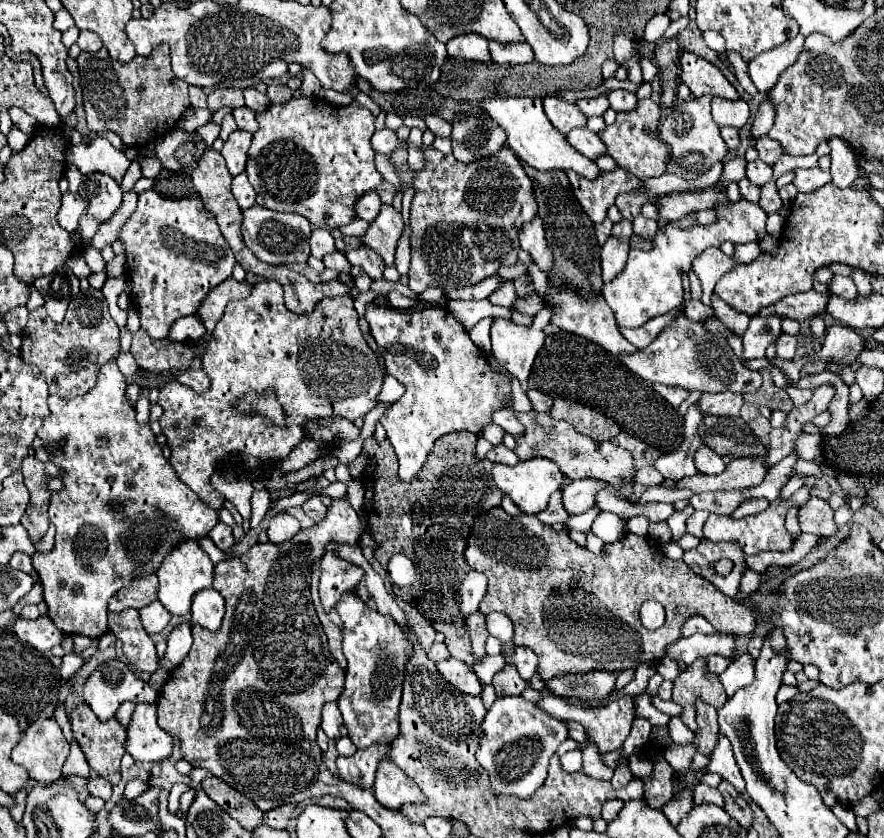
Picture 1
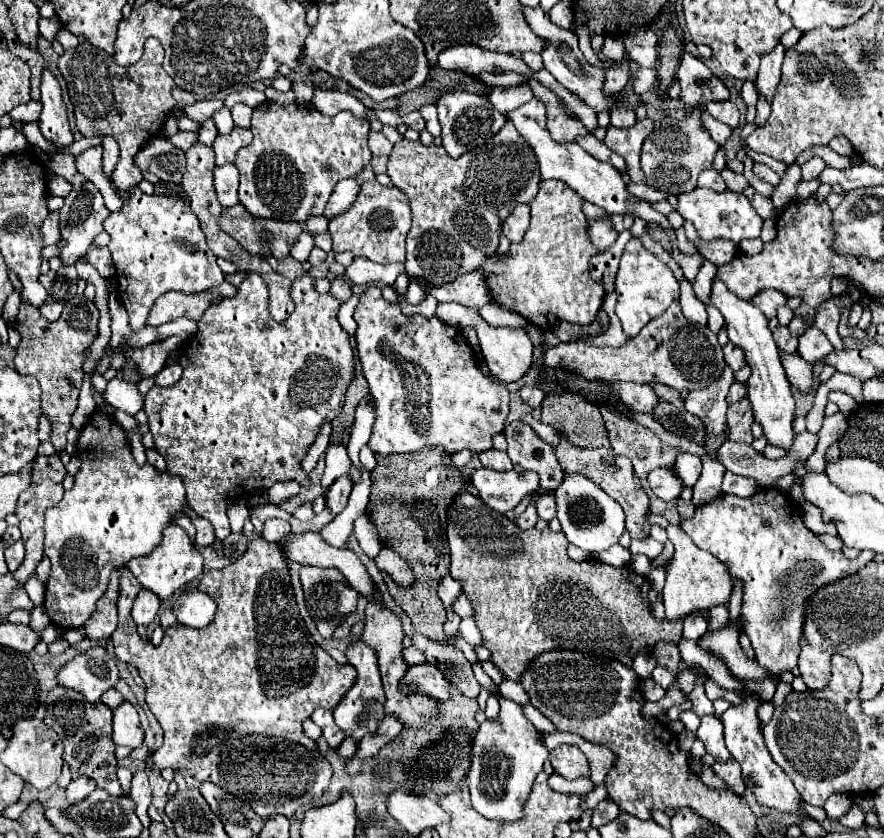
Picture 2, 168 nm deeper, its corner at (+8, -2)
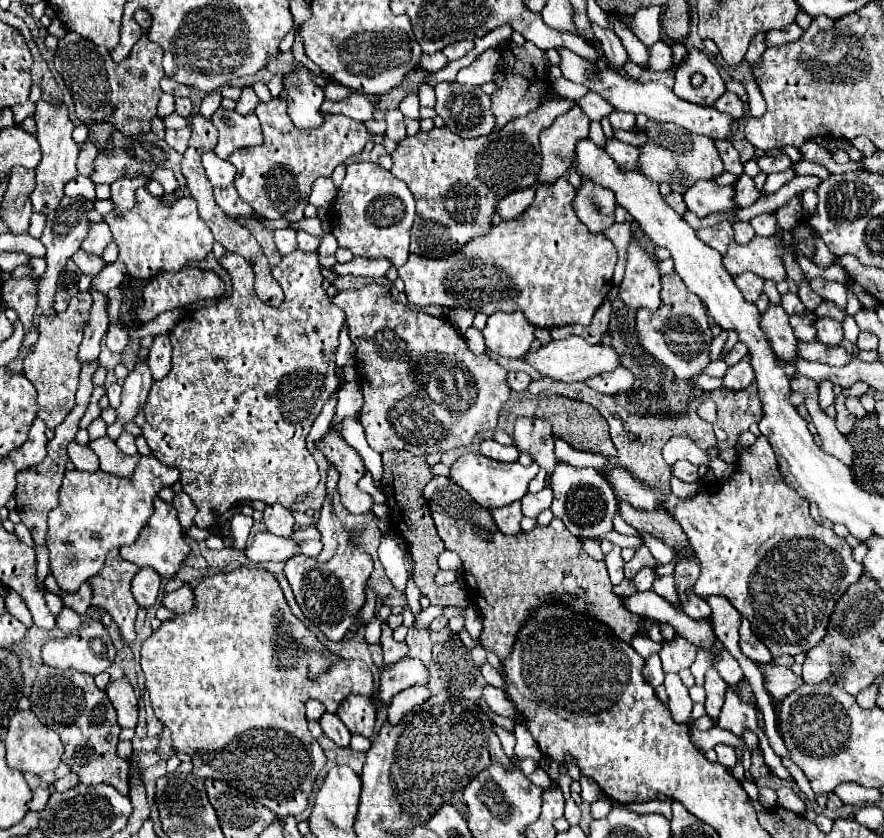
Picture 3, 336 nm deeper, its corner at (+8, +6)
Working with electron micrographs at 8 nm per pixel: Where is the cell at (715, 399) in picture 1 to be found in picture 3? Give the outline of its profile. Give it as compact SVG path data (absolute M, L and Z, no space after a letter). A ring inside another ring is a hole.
M746 355L746 359L742 359L742 363L736 363L734 367L730 367L728 373L724 375L724 387L730 391L744 389L752 381L754 381L754 371L750 367L750 355Z

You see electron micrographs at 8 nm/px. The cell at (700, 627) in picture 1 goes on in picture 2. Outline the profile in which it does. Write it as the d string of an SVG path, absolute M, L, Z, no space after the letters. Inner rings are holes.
M690 615L690 617L684 621L684 633L682 633L682 637L696 641L696 639L702 637L706 631L708 631L706 619L704 619L702 615Z

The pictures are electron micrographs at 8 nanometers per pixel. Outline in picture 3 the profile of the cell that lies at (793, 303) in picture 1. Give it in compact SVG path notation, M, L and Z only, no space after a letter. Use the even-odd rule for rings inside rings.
M746 271L746 275L734 275L734 283L740 289L742 297L748 299L748 303L754 303L764 289L764 279L758 275L750 275L750 271Z

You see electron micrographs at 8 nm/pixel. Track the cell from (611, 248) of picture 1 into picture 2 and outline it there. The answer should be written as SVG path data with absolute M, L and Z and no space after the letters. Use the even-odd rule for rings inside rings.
M600 219L600 221L590 221L590 239L594 243L594 247L604 253L608 247L612 247L612 243L618 239L618 233L612 229L610 219Z

